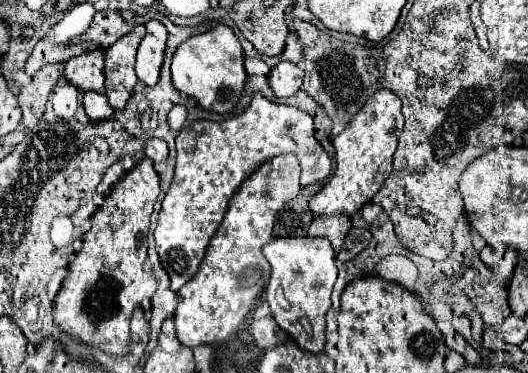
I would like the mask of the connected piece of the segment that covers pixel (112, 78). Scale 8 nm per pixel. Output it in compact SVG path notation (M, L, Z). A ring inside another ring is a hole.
M138 24L130 34L122 36L118 42L106 48L106 96L114 110L124 110L138 82L134 72L134 58L144 34L146 28Z

